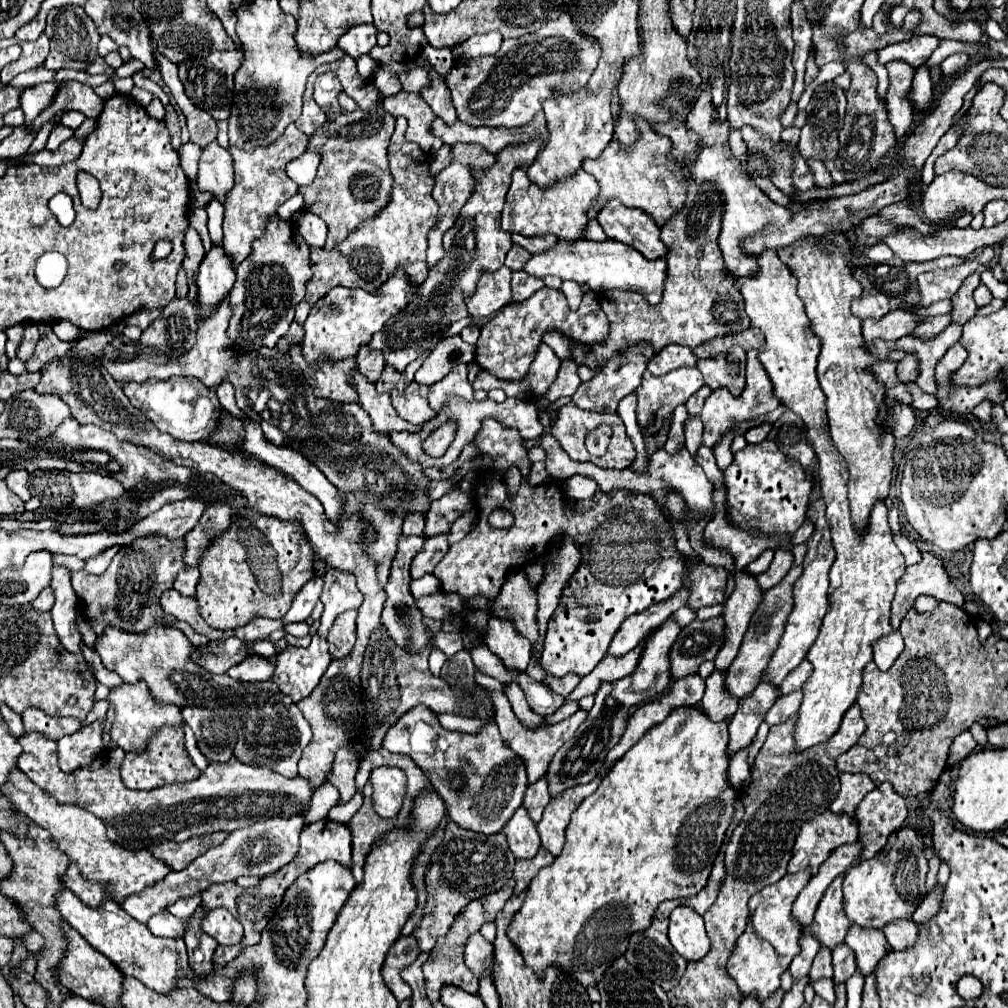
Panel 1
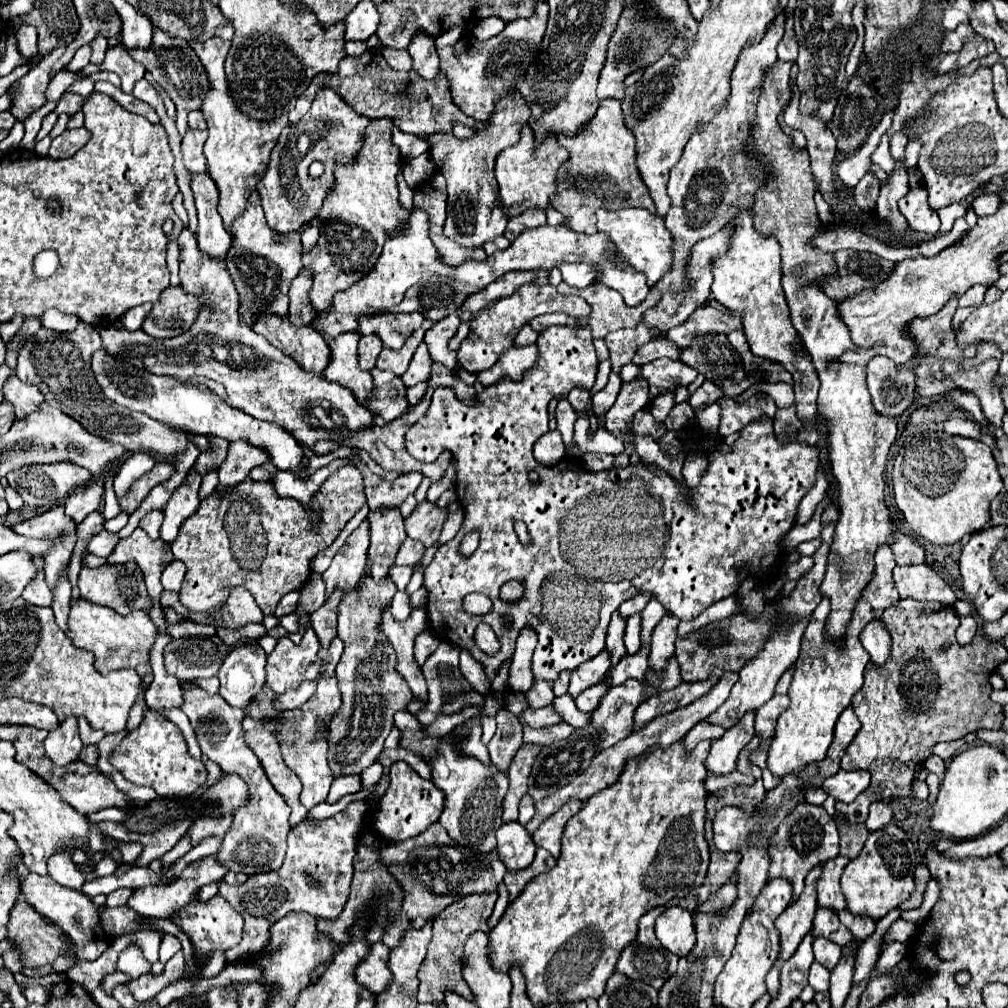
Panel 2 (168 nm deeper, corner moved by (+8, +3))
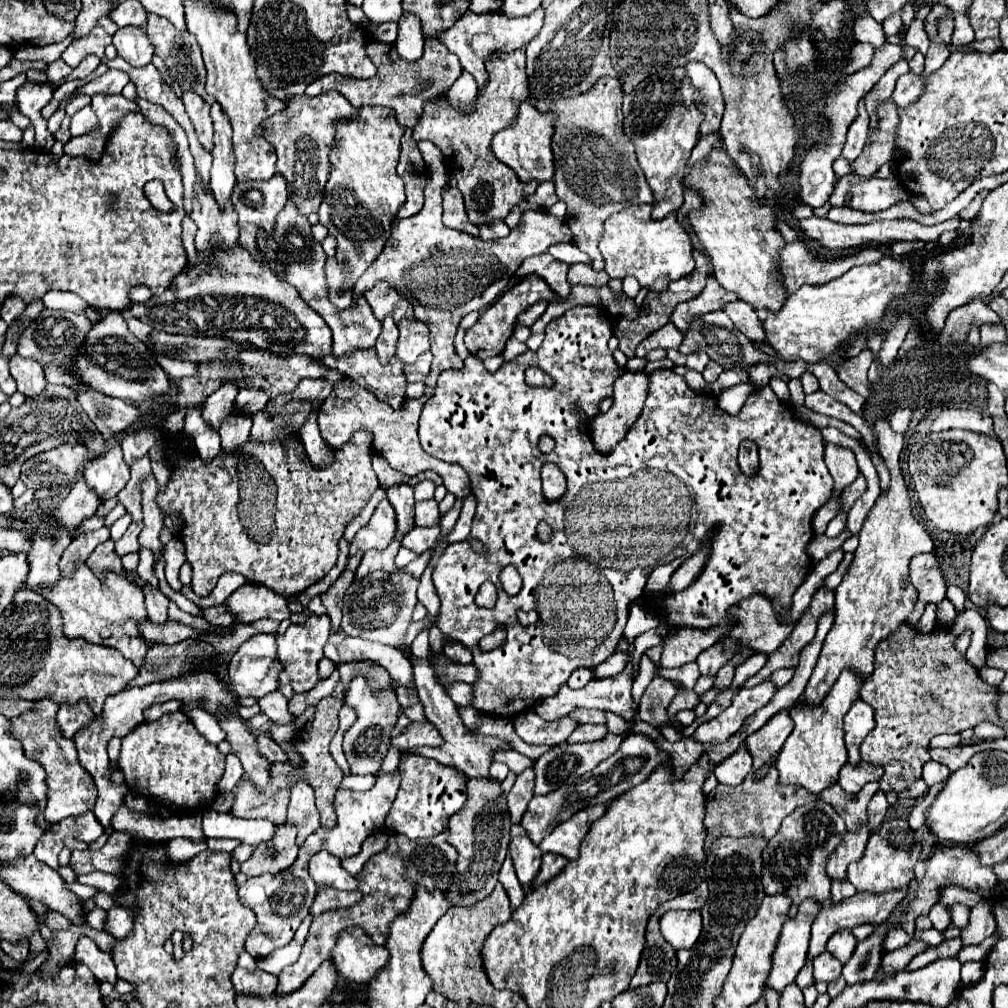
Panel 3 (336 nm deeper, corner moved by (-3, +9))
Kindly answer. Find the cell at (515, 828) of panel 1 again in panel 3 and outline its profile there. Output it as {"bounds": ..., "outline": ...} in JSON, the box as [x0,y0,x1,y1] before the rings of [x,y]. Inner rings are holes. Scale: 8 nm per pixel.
{"bounds":[509,835,543,887],"outline":[[[527,835],[511,837],[509,855],[513,859],[513,865],[515,865],[515,871],[517,871],[521,885],[529,887],[531,881],[535,879],[535,875],[539,873],[539,867],[541,867],[543,853],[541,853],[539,845],[531,843],[531,839]]]}

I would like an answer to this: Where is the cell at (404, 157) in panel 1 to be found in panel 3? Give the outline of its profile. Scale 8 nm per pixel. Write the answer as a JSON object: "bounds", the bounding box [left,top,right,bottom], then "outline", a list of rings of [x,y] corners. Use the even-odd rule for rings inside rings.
{"bounds":[319,107,405,291],"outline":[[[361,107],[357,119],[339,123],[329,155],[333,171],[319,207],[319,221],[337,241],[335,259],[343,267],[345,277],[341,291],[349,291],[379,257],[391,237],[391,221],[405,203],[403,179],[395,171],[399,163],[399,139],[403,133],[405,127],[399,127],[395,111],[387,107]]]}

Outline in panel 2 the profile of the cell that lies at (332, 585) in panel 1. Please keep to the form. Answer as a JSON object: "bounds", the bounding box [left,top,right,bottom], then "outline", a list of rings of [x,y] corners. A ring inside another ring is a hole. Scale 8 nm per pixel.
{"bounds":[324,519,370,595],"outline":[[[368,519],[360,523],[360,527],[348,537],[346,545],[336,553],[332,565],[324,571],[324,583],[328,595],[334,591],[334,587],[350,591],[356,585],[356,581],[360,581],[360,577],[364,575],[366,553],[370,545],[368,525],[370,525]]]}

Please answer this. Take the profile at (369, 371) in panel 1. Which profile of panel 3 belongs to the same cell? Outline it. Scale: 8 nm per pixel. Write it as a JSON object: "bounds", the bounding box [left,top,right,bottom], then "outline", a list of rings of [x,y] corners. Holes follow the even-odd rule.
{"bounds":[377,317,399,365],"outline":[[[387,317],[383,321],[383,329],[381,329],[381,335],[377,339],[377,355],[379,355],[379,361],[383,365],[387,365],[391,361],[391,357],[395,355],[395,343],[397,343],[397,337],[399,337],[399,331],[397,331],[397,325],[391,317]]]}

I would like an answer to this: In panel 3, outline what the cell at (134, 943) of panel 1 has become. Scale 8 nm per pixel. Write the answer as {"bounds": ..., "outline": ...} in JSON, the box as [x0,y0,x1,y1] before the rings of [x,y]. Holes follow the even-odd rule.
{"bounds":[1,855,87,927],"outline":[[[29,855],[27,859],[19,859],[19,863],[7,863],[7,867],[1,867],[1,881],[11,885],[11,889],[19,891],[23,897],[39,901],[39,903],[45,903],[49,909],[59,911],[61,915],[71,919],[71,923],[75,923],[79,927],[87,925],[87,913],[83,911],[81,899],[73,891],[69,891],[65,887],[67,883],[63,881],[63,877],[55,869],[47,867],[45,863],[39,863],[35,859],[35,855]]]}

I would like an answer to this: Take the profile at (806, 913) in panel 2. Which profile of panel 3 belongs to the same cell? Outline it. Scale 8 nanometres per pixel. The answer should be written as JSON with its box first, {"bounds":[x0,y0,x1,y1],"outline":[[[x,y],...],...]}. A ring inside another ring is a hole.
{"bounds":[767,897,821,991],"outline":[[[813,897],[805,899],[799,905],[799,911],[793,919],[787,919],[773,955],[771,975],[767,985],[775,991],[783,991],[789,983],[795,981],[795,975],[807,961],[807,947],[811,937],[811,925],[821,911],[821,903]]]}

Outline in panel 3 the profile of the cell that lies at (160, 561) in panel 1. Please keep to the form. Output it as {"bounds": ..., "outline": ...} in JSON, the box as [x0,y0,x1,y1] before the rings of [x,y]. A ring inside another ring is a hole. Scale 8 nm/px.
{"bounds":[87,539,137,585],"outline":[[[111,539],[95,547],[95,551],[93,551],[93,553],[89,555],[89,559],[87,559],[87,567],[89,567],[99,579],[103,579],[107,571],[113,571],[113,573],[117,573],[117,575],[123,575],[123,573],[125,573],[123,577],[129,579],[133,585],[137,585],[135,575],[123,571],[121,559],[119,559],[119,555],[117,555],[115,549],[113,549],[113,541],[111,541]]]}

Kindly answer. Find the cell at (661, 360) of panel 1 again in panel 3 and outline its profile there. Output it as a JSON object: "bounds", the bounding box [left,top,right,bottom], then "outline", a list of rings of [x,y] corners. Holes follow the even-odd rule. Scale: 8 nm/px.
{"bounds":[637,323,683,357],"outline":[[[667,323],[659,331],[651,333],[643,343],[637,347],[637,357],[645,357],[653,349],[679,349],[683,335],[675,329],[673,323]]]}

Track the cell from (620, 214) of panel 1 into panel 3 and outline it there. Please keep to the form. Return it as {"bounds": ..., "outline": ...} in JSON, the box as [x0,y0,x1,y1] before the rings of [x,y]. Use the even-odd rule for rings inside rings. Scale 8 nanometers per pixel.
{"bounds":[599,205,695,291],"outline":[[[631,205],[605,221],[603,239],[599,243],[601,255],[605,259],[605,271],[609,277],[623,279],[633,275],[641,287],[649,287],[651,291],[667,289],[669,281],[681,279],[691,273],[695,267],[693,261],[693,245],[689,233],[679,225],[675,213],[665,219],[651,217],[651,205]]]}

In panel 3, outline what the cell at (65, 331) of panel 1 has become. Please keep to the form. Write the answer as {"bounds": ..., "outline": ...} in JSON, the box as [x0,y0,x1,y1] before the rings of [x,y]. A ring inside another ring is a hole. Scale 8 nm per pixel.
{"bounds":[43,291,89,313],"outline":[[[49,291],[43,297],[43,303],[47,309],[61,309],[61,311],[71,311],[71,313],[83,313],[89,307],[81,297],[67,291]]]}

